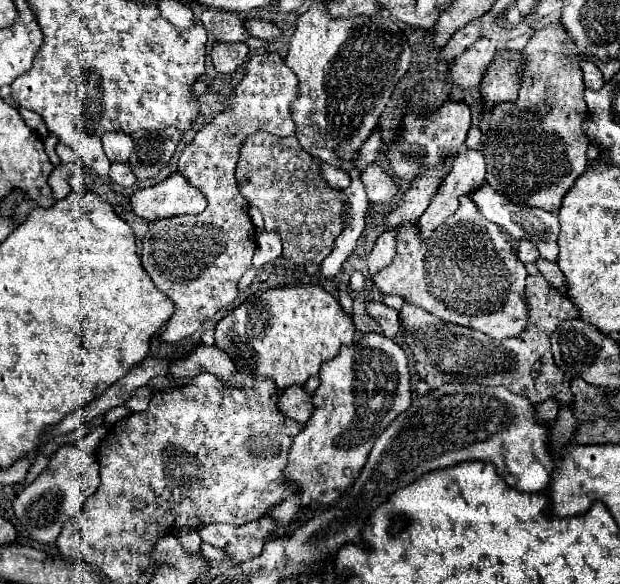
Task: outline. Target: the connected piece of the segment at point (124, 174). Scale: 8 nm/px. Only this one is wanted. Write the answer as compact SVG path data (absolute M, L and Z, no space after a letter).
M113 163L111 171L109 171L109 177L115 183L119 183L121 187L131 187L135 183L135 175L133 175L129 163Z

